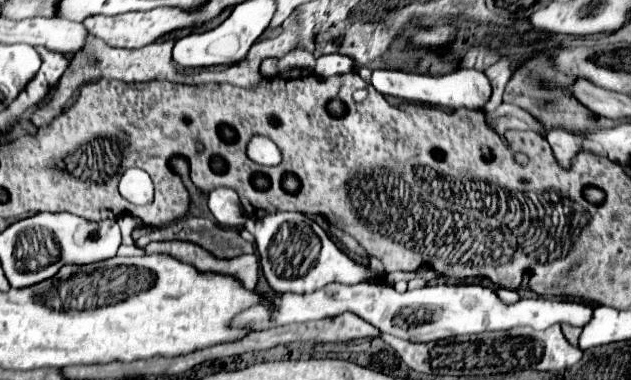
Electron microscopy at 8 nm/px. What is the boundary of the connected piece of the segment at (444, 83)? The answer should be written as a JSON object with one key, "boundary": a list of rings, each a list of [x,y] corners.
{"boundary":[[[475,68],[455,70],[445,76],[413,74],[413,72],[403,72],[403,70],[373,70],[371,82],[383,96],[397,96],[401,100],[423,102],[423,104],[431,104],[431,106],[449,108],[449,110],[457,110],[457,108],[481,110],[493,92],[489,78],[481,70],[475,70]]]}

